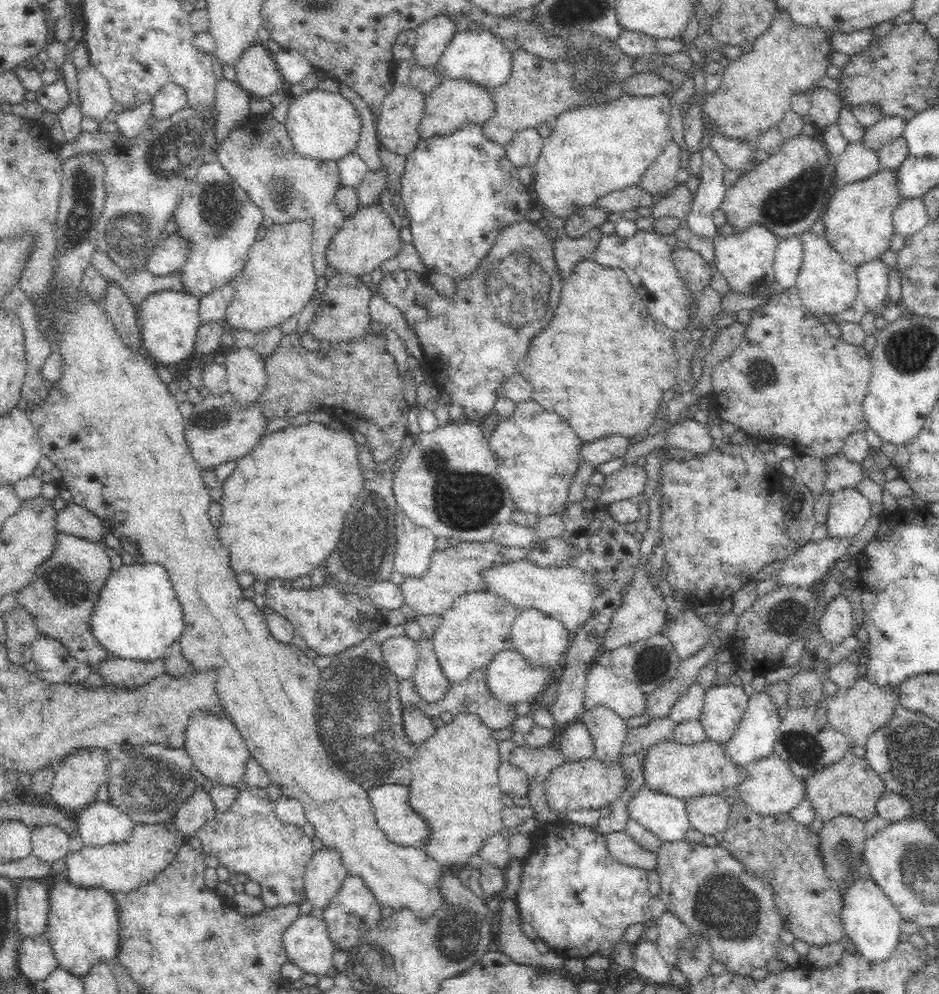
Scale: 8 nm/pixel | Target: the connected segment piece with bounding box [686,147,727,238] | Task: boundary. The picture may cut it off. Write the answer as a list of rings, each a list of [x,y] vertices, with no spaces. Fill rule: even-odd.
[[[712,147],[700,151],[701,179],[686,219],[692,234],[713,238],[717,225],[712,221],[712,212],[720,208],[727,189],[722,182],[725,166]]]

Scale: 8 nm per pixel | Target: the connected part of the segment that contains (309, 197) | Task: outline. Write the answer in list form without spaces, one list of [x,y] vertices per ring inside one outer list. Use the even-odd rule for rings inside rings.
[[[254,115],[247,123],[232,130],[224,140],[216,143],[211,157],[220,161],[224,170],[247,192],[248,198],[262,211],[263,216],[270,216],[274,223],[281,225],[304,219],[313,220],[313,263],[316,278],[322,276],[326,266],[328,242],[340,230],[346,219],[335,201],[336,192],[341,186],[337,161],[319,161],[300,156],[288,137],[286,125],[266,115],[259,117]]]

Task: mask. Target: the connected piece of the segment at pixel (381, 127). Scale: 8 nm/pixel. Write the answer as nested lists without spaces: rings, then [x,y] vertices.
[[[410,83],[393,85],[393,89],[384,97],[380,115],[376,116],[378,140],[388,151],[406,156],[414,150],[418,138],[418,126],[424,119],[424,95]]]

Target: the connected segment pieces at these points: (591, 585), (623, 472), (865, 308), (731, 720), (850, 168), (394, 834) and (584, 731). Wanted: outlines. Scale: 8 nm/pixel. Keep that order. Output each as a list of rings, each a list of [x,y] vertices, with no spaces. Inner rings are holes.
[[[525,558],[518,562],[500,564],[496,568],[482,570],[482,579],[486,581],[489,592],[502,596],[516,607],[517,612],[532,607],[564,623],[571,632],[579,629],[594,612],[595,601],[599,598],[599,586],[592,575],[570,566],[550,566],[542,568],[530,564]]]
[[[624,464],[620,470],[605,476],[600,494],[600,505],[609,506],[622,500],[634,500],[638,495],[644,493],[648,483],[648,472],[644,466]]]
[[[880,259],[855,267],[858,281],[858,294],[850,308],[835,316],[835,322],[857,322],[866,312],[873,312],[888,296],[888,276],[892,268]]]
[[[718,680],[705,692],[699,720],[708,740],[728,743],[746,712],[749,697],[742,686]]]
[[[848,143],[845,151],[836,157],[837,186],[859,181],[880,171],[878,153],[860,143]]]
[[[400,783],[375,786],[368,790],[376,824],[388,840],[401,846],[422,849],[432,827],[422,815],[410,807],[409,785]]]
[[[579,719],[569,722],[560,736],[560,751],[568,761],[587,759],[595,753],[587,726]]]

